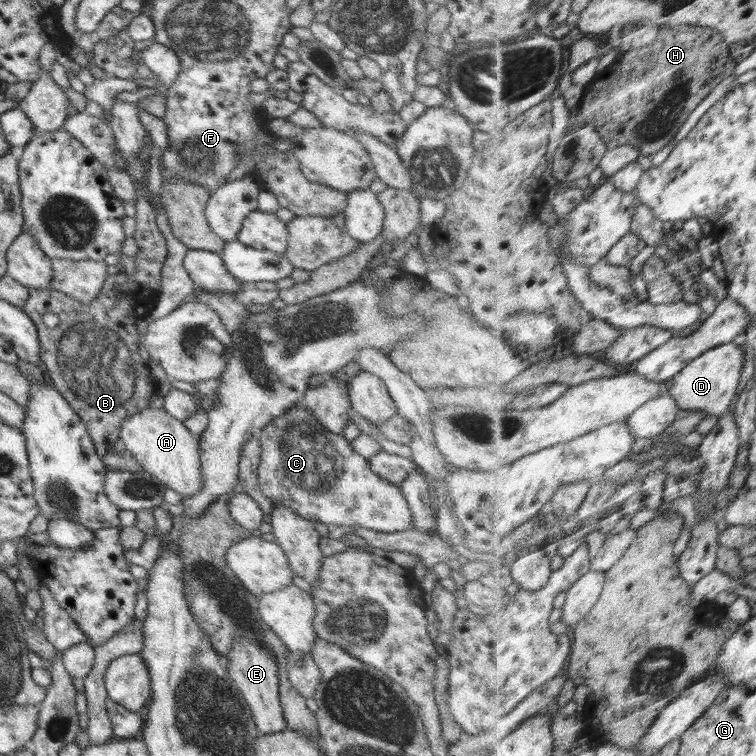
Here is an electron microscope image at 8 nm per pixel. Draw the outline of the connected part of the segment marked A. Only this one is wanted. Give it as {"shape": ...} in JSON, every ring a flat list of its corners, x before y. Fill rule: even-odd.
{"shape":[[148,407,137,414,126,416,120,426,119,440,141,468,162,482,166,488,175,490,182,497,200,493,203,477,200,473,198,437,163,409]]}

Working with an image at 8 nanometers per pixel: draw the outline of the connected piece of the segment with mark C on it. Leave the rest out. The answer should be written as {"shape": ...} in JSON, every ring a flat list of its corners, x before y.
{"shape":[[300,404,274,418,257,440,261,447,259,488,270,500,280,501,306,520,323,522,329,527,358,525,378,532,414,529,412,511,398,486,374,474,368,460,351,448,351,442,342,435,328,433]]}

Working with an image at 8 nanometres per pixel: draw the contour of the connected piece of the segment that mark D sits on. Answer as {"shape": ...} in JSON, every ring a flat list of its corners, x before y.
{"shape":[[739,340,705,352,673,378,674,385,670,389,670,395,683,411,702,411,704,417,721,418,729,412,728,408,740,388,745,352,746,347]]}

